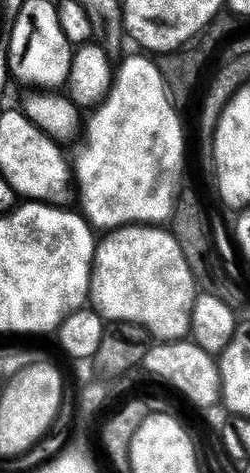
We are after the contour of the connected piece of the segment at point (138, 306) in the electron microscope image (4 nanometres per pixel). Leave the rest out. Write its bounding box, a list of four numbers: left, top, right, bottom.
[89,225,197,343]

